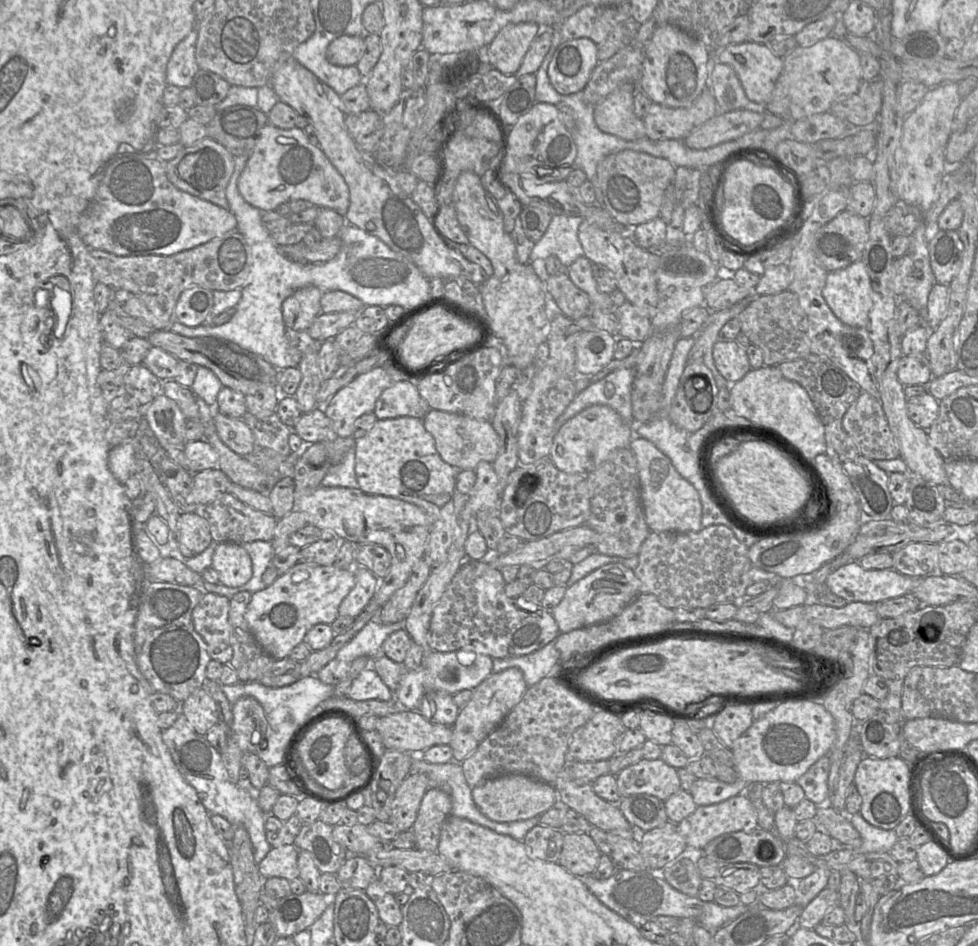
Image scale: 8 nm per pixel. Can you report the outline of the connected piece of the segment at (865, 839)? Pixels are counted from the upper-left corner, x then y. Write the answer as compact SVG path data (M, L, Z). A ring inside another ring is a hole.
M860 812L850 816L850 822L860 833L862 844L858 848L853 848L860 853L884 853L889 852L899 839L895 829L882 829L868 823Z

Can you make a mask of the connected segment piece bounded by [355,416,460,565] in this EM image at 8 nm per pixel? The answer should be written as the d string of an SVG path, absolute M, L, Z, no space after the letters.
M409 416L377 419L372 428L355 441L355 473L359 488L366 494L393 497L422 508L431 518L424 559L431 565L440 565L446 560L450 546L459 536L460 525L453 505L457 469L443 461L422 419Z

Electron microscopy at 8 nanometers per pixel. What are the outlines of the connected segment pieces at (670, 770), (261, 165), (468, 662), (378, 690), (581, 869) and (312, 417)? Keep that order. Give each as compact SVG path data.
M643 758L621 770L616 778L621 798L649 794L665 801L681 790L677 769L661 758L654 760Z
M268 123L257 138L237 187L243 199L261 211L274 211L278 205L298 199L335 210L342 216L349 207L349 188L344 178L298 127L280 129Z
M432 650L424 655L418 669L404 669L394 697L396 697L404 709L419 710L423 697L429 692L444 691L454 695L462 690L473 690L492 673L493 660L489 656L469 650L457 650L453 652Z
M369 666L352 682L347 697L358 701L370 699L389 701L392 699L392 692L377 672Z
M564 834L558 863L577 877L587 877L596 870L601 855L589 834Z
M316 406L312 411L302 413L293 431L310 444L325 441L334 436L332 421L324 413L322 406Z

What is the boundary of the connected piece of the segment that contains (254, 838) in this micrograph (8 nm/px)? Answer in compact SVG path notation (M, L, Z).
M179 713L170 728L162 731L162 741L182 778L195 790L209 814L220 815L234 828L242 826L247 830L253 846L254 861L258 865L272 847L265 834L267 815L259 808L255 792L250 787L243 787L230 780L221 753L208 742L205 735L200 735L193 729L182 713Z

